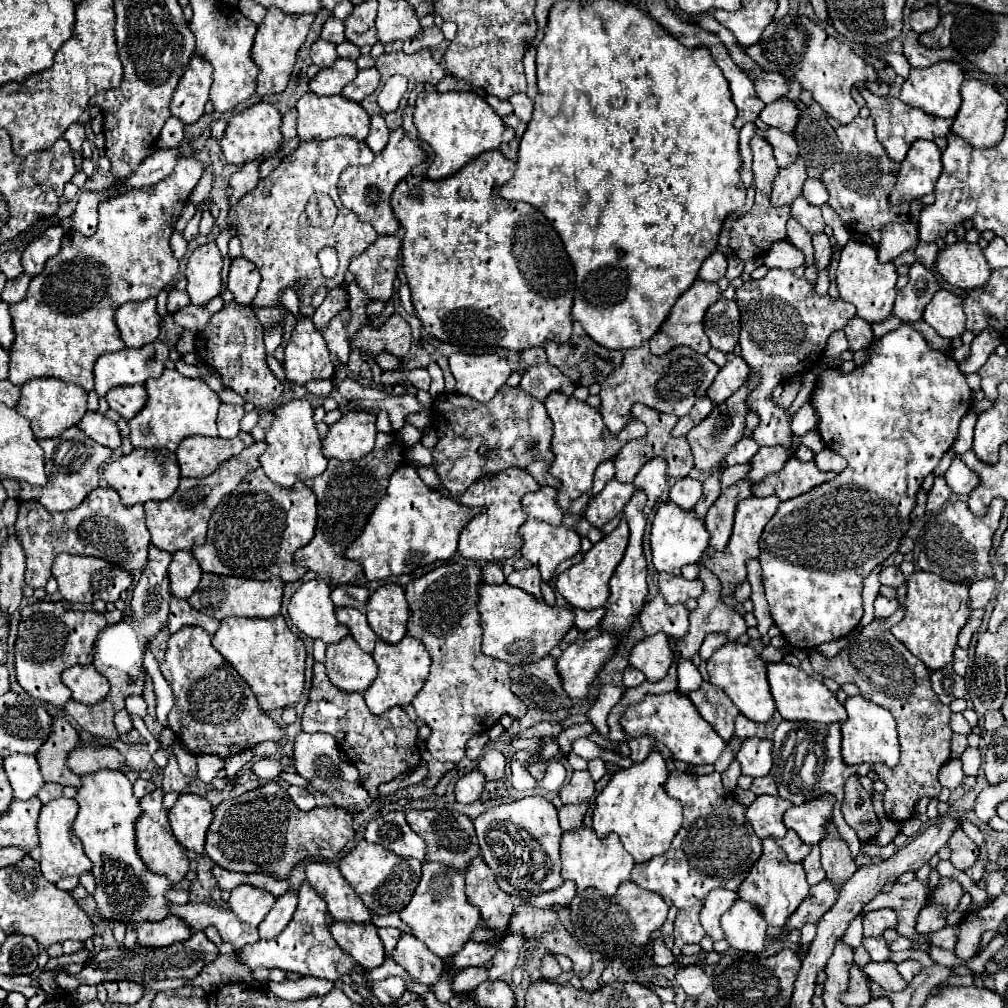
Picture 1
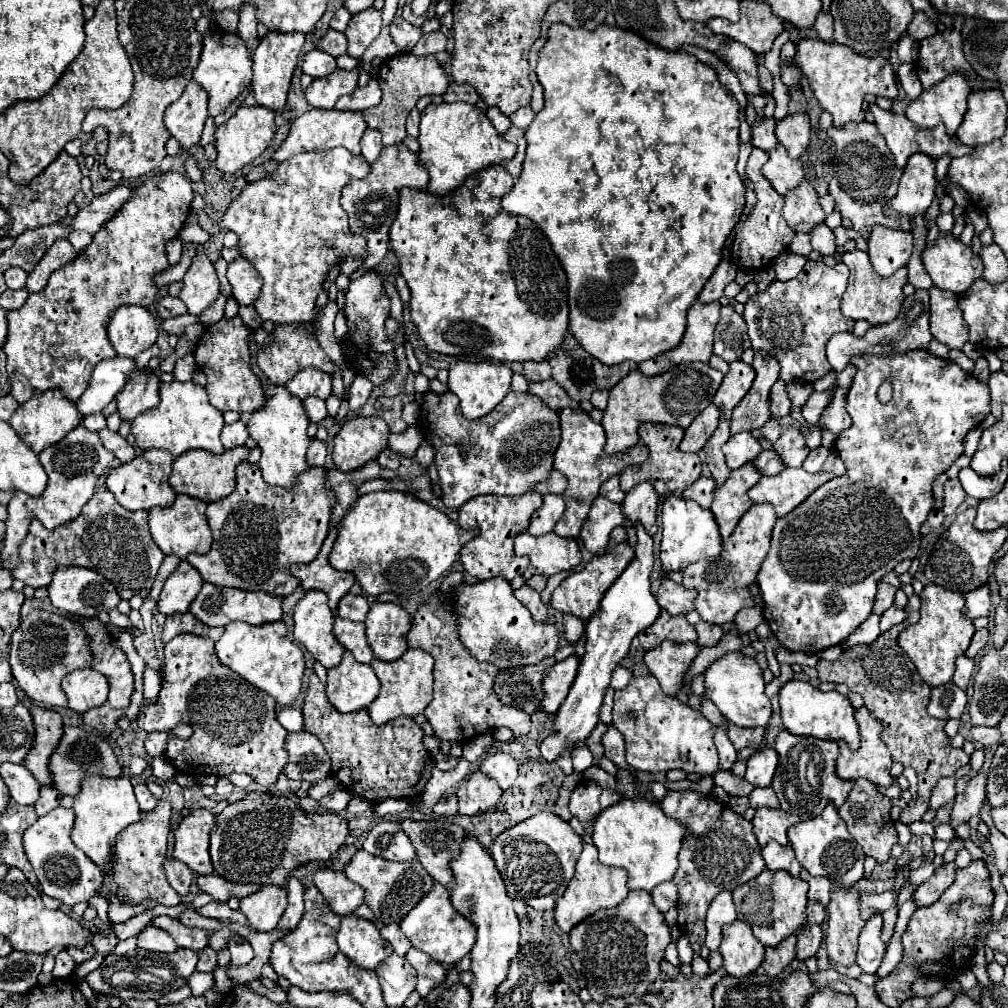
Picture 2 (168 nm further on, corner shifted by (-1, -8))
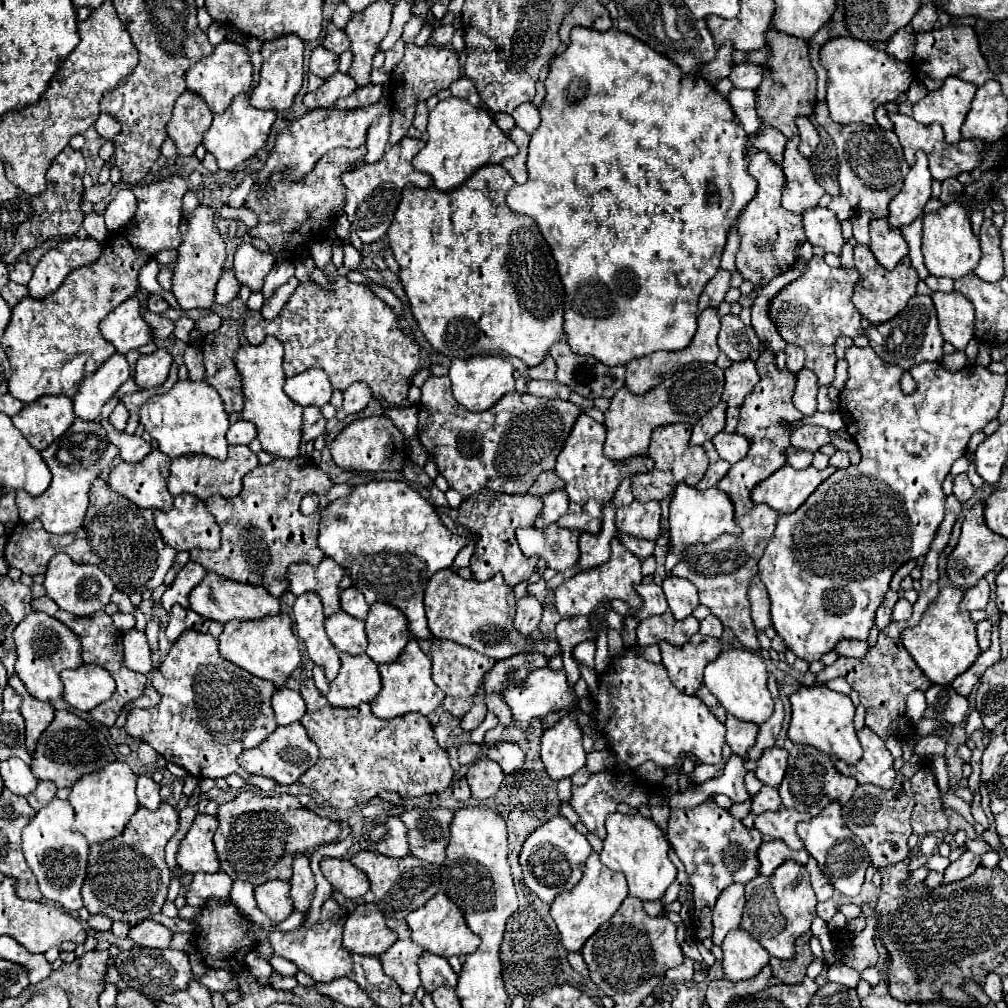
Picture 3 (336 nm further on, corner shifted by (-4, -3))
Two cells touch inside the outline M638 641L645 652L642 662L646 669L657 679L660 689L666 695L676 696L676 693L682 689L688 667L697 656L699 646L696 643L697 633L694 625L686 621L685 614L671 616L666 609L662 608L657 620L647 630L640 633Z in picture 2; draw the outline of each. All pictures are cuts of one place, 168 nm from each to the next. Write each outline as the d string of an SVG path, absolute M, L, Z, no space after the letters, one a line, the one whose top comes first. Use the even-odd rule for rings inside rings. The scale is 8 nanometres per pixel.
M662 608L657 620L638 636L643 650L654 649L665 640L680 644L697 641L695 627L686 621L685 614L671 616Z
M665 640L654 649L644 650L642 662L657 679L666 695L676 696L682 689L684 675L697 656L698 643L675 643Z

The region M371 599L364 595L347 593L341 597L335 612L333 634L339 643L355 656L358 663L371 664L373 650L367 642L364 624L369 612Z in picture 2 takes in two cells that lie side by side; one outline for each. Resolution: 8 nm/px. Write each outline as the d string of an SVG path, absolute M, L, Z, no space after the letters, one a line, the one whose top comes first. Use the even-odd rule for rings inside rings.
M347 593L341 597L335 612L336 617L351 620L353 622L364 622L369 612L371 599L364 595L353 595Z
M336 617L333 624L333 634L346 651L353 653L358 663L371 664L374 654L367 642L364 622L353 622Z

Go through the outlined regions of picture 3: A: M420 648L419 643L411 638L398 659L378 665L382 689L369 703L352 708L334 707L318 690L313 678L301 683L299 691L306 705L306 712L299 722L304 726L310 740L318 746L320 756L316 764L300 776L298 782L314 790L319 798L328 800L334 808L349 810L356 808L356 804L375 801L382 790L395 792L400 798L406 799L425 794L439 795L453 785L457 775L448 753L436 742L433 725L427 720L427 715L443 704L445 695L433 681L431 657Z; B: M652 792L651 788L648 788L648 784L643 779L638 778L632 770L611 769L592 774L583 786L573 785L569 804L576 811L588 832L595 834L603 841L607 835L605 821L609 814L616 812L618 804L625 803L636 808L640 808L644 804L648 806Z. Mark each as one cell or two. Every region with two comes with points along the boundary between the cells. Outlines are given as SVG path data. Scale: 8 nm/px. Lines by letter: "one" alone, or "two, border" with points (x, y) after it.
A: two, border (369, 703), (370, 710), (383, 719), (394, 718), (412, 711), (426, 716)
B: one

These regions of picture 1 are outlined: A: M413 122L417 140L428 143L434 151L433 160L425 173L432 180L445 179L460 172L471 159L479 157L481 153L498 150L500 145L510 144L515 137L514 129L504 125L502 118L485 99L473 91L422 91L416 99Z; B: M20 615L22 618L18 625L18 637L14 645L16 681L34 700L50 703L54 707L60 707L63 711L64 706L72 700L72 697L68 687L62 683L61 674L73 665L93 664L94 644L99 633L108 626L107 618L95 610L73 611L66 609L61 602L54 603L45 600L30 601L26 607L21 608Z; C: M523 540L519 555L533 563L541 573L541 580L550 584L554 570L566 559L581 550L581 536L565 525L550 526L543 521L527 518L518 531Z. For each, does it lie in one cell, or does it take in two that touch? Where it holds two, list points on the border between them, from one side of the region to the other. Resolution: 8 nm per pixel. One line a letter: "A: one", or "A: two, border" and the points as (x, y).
A: one
B: one
C: one

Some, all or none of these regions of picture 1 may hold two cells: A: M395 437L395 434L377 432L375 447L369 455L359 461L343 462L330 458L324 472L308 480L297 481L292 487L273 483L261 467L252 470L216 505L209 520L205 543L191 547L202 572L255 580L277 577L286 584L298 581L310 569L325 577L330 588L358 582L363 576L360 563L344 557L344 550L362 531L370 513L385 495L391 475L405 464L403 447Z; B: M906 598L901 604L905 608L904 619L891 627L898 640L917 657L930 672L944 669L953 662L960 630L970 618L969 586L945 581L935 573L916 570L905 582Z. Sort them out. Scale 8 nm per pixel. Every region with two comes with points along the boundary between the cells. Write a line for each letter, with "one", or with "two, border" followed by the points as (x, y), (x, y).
A: two, border (305, 481), (316, 498), (316, 526), (311, 539), (293, 554), (292, 559), (306, 570)
B: one

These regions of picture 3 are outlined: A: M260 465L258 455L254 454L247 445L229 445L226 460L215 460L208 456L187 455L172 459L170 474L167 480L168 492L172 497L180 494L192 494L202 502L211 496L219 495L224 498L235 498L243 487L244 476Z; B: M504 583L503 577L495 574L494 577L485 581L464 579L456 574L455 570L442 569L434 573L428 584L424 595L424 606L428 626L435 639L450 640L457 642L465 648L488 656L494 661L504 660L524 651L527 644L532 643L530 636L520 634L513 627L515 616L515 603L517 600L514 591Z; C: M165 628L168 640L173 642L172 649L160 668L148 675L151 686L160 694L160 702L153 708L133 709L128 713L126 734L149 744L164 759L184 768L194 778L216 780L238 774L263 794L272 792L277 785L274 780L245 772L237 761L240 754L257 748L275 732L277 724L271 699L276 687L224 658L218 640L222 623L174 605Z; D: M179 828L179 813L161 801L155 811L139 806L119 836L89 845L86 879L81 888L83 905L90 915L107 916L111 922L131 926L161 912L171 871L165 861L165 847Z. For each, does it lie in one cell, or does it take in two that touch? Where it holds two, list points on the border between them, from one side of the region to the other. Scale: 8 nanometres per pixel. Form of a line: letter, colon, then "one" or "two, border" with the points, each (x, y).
A: one
B: one
C: two, border (217, 639), (209, 633), (203, 633), (195, 629), (186, 629), (173, 642)
D: one

